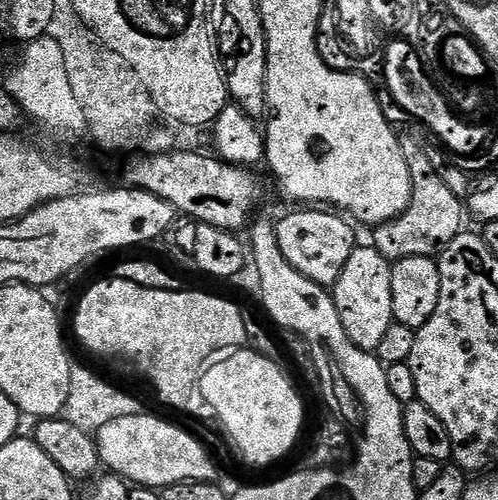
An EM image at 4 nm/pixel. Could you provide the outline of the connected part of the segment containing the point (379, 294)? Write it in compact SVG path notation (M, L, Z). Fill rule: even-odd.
M359 244L349 260L345 260L345 266L334 284L333 297L337 316L341 316L341 328L345 328L345 336L349 336L349 340L362 350L375 351L386 329L395 321L391 268L392 263L377 252L374 244Z

